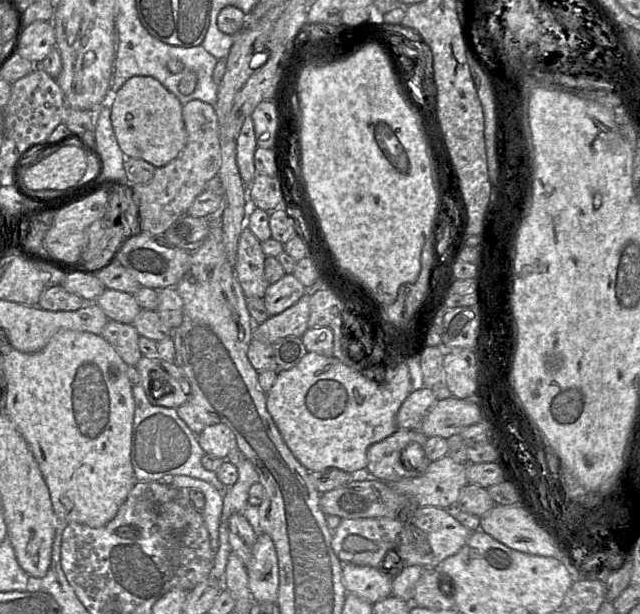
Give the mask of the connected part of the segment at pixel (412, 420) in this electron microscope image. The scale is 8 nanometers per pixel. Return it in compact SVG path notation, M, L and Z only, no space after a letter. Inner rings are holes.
M430 388L412 391L397 413L397 428L420 430L423 418L436 401L436 393Z

